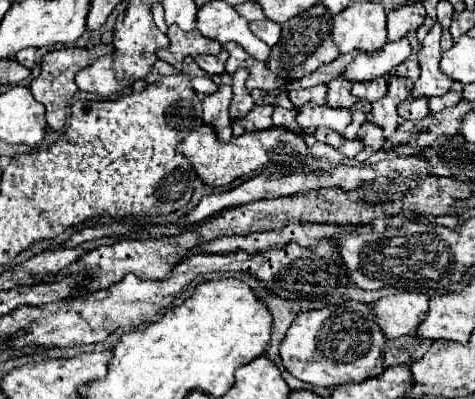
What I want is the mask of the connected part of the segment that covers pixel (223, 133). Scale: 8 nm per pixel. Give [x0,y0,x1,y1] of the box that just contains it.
[202,87,232,141]

